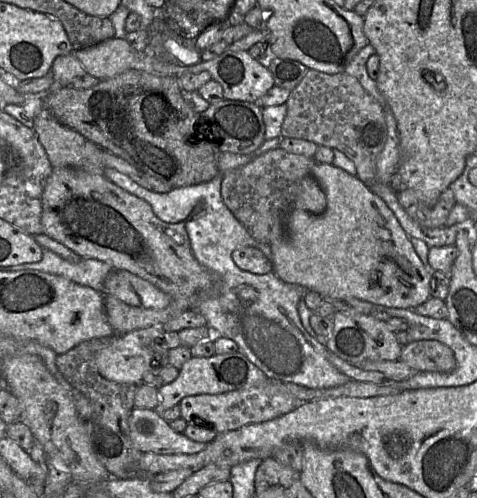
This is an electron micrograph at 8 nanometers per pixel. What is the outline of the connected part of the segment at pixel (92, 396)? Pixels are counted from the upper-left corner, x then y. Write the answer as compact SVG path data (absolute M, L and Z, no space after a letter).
M96 338L81 342L66 353L56 357L56 366L65 382L73 389L82 393L91 402L91 416L84 420L88 429L94 450L99 461L107 469L111 477L117 479L148 479L148 476L140 467L140 458L143 452L139 451L131 441L128 420L131 411L135 408L134 396L138 385L120 384L105 379L100 375L95 363L95 354L110 342L110 338Z

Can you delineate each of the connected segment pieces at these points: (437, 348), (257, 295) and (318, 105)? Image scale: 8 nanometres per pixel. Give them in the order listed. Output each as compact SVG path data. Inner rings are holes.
M437 340L412 341L401 349L399 360L416 372L448 373L456 368L453 351Z
M281 138L266 139L259 149L250 154L236 154L231 152L218 153L218 175L211 181L171 189L166 193L156 193L143 188L127 175L111 167L104 167L104 175L112 183L130 194L148 202L154 214L167 223L182 223L188 234L191 251L196 260L216 274L220 280L220 292L216 296L201 302L197 311L207 320L206 326L212 332L211 340L222 336L236 342L238 352L248 358L259 368L267 378L280 380L284 383L293 383L309 389L323 389L340 386L351 380L350 377L336 369L328 359L328 349L304 328L298 313L298 304L307 290L300 285L282 281L274 272L254 274L240 269L232 259L234 250L242 247L260 249L269 259L271 246L253 238L248 230L235 218L226 207L221 197L221 182L226 172L242 167L268 150L280 148Z
M309 69L301 82L290 91L286 102L287 113L281 136L298 138L326 146L344 153L356 167L356 177L367 187L376 183L376 162L386 140L386 123L380 104L362 87L359 81L344 72L326 74Z

